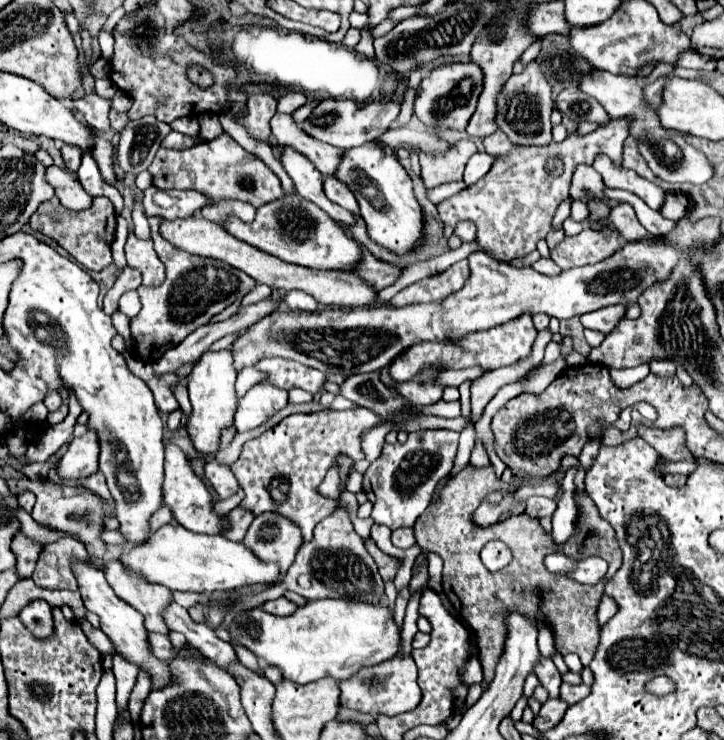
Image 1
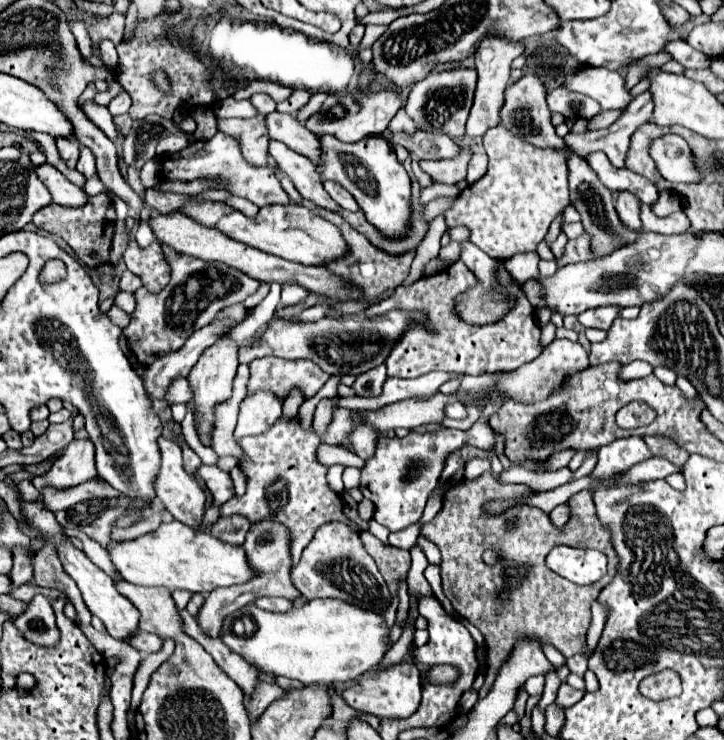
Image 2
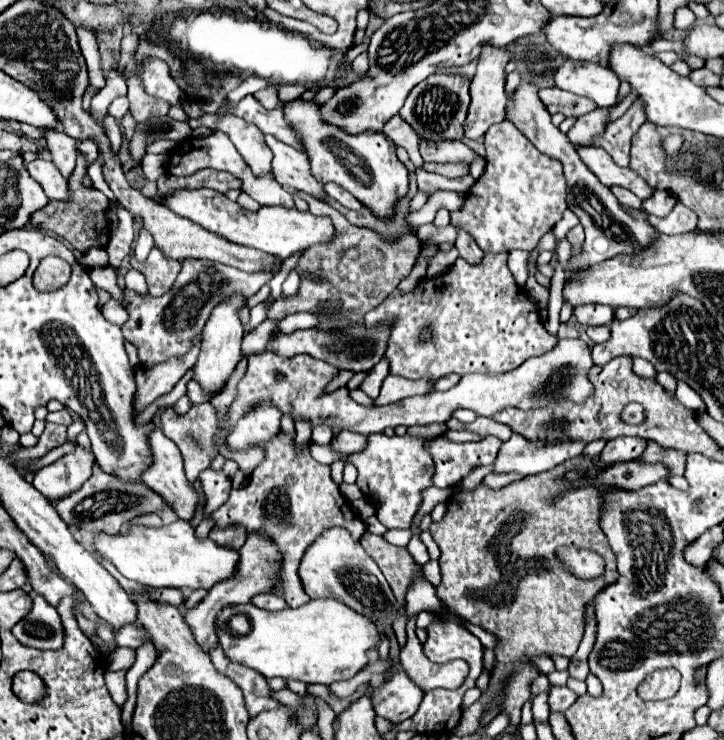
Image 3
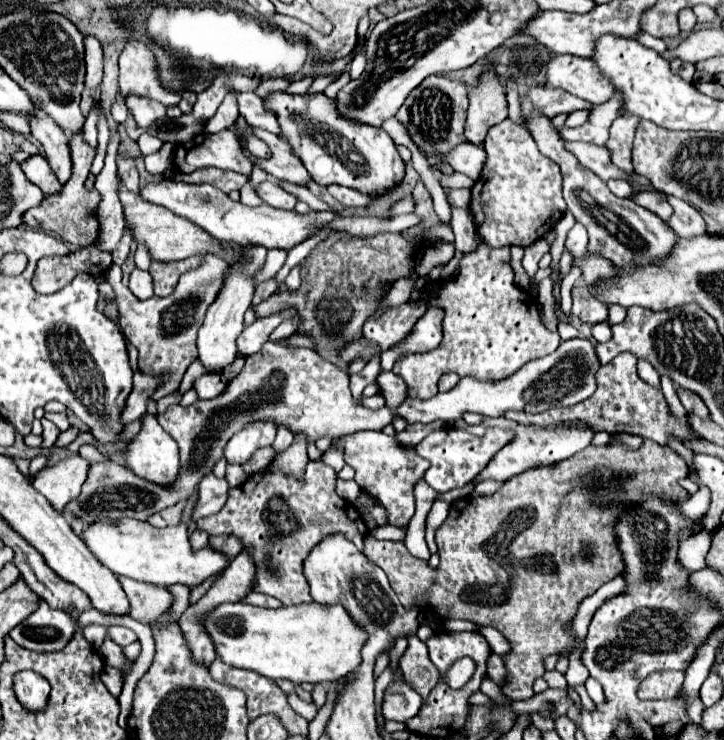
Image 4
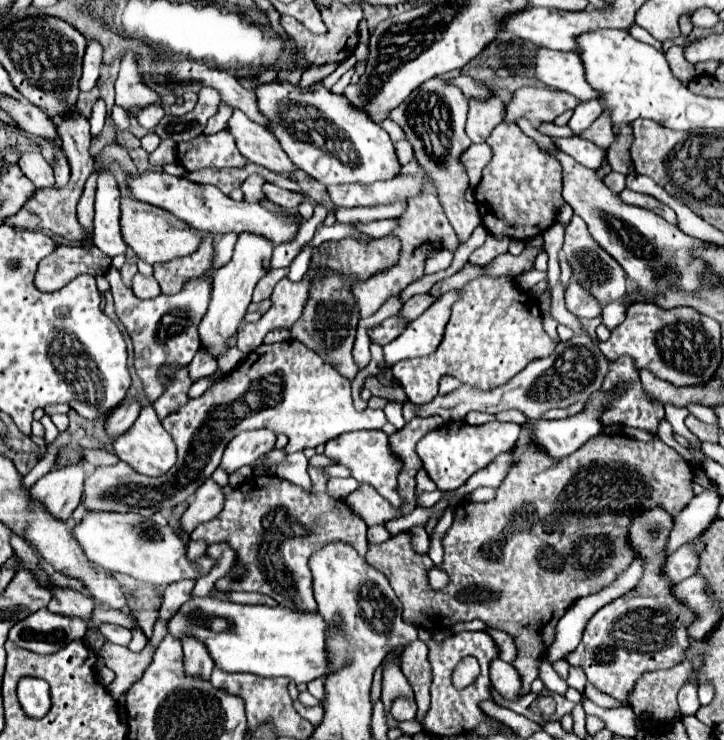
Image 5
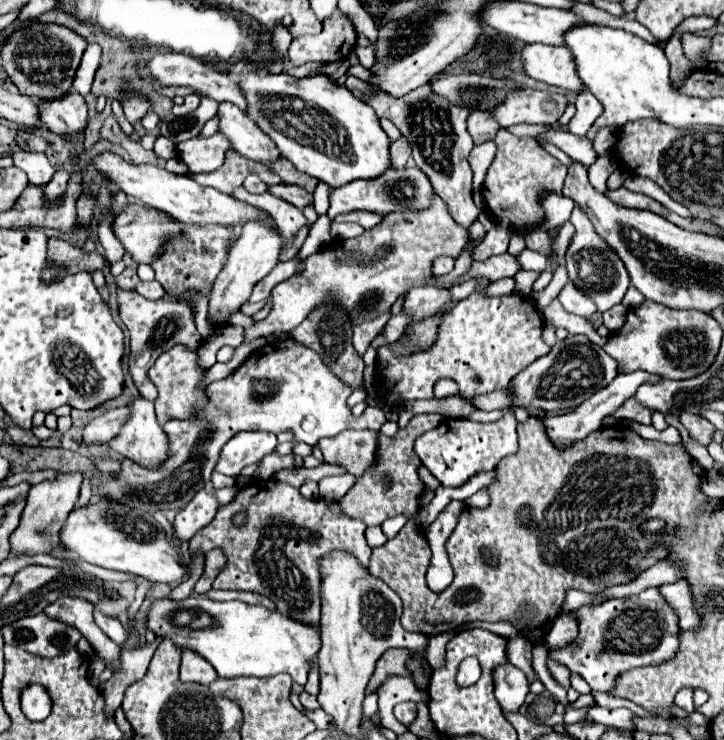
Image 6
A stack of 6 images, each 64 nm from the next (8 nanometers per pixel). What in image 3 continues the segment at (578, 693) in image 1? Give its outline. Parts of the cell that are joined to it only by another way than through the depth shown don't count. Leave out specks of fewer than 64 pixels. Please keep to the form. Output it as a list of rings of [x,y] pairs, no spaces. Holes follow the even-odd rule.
[[[554,686],[550,690],[550,710],[564,712],[578,700],[578,694],[572,692],[568,686]]]

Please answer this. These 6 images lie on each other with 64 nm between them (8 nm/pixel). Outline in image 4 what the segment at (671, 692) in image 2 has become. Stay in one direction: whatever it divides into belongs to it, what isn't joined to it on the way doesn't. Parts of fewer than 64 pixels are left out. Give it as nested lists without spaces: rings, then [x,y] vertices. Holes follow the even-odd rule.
[[[676,670],[652,672],[650,676],[646,676],[646,680],[642,680],[638,688],[638,696],[644,700],[658,700],[658,698],[670,700],[676,696],[682,682],[684,682],[682,672],[676,672]]]

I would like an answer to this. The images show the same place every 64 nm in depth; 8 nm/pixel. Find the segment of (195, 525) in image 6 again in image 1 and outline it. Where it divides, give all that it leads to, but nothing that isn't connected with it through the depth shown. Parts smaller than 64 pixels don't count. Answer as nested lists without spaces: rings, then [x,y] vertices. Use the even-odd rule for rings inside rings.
[[[210,460],[206,466],[204,466],[204,472],[206,472],[206,478],[208,482],[212,484],[212,488],[216,490],[216,494],[224,500],[224,498],[230,498],[232,494],[236,494],[238,490],[238,482],[232,474],[232,470],[224,464],[218,464],[216,460]]]

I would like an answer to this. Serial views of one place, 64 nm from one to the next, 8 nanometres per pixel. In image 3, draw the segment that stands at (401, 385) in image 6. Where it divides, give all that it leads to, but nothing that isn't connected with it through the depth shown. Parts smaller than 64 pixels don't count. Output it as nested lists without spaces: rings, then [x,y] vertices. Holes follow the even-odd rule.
[[[506,252],[498,256],[486,254],[478,266],[458,258],[448,272],[422,280],[406,294],[396,288],[384,302],[372,308],[364,317],[368,330],[369,322],[396,318],[386,350],[390,374],[410,380],[424,376],[438,380],[446,374],[464,376],[472,372],[502,374],[554,348],[558,338],[546,334],[536,304],[516,284],[506,266],[506,258]],[[424,328],[432,330],[432,340],[420,338]]]

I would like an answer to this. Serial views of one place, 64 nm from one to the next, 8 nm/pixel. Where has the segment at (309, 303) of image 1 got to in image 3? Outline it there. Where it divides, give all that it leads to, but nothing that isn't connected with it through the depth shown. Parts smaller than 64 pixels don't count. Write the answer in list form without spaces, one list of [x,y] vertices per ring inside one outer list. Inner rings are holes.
[[[290,272],[288,278],[284,280],[282,284],[282,296],[288,298],[288,296],[296,296],[298,294],[298,288],[300,288],[300,276],[296,272]]]

